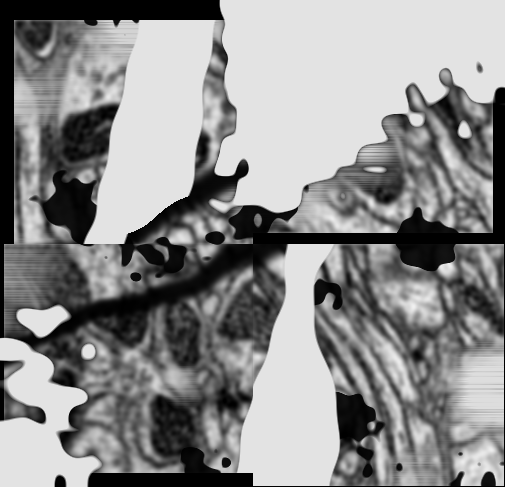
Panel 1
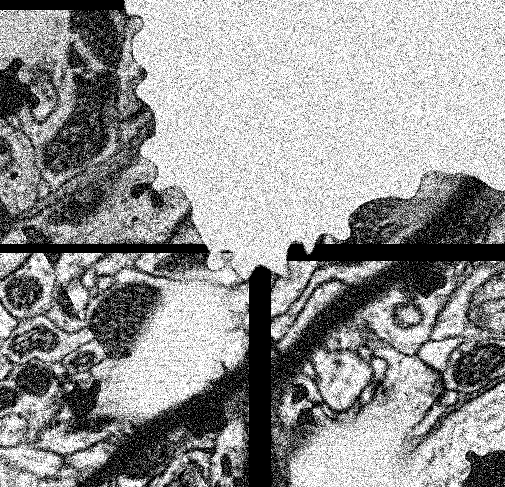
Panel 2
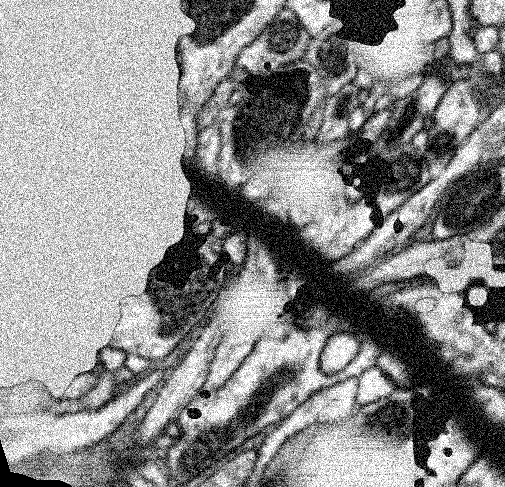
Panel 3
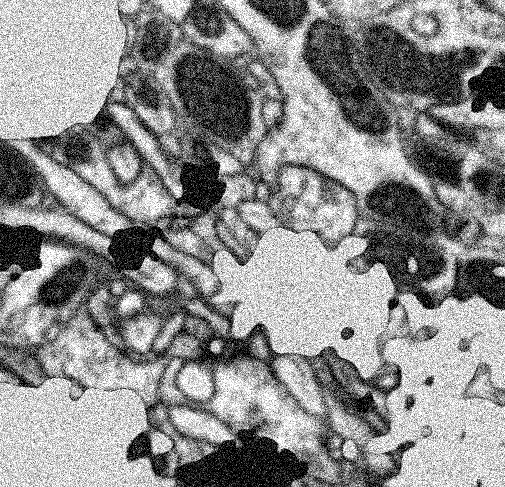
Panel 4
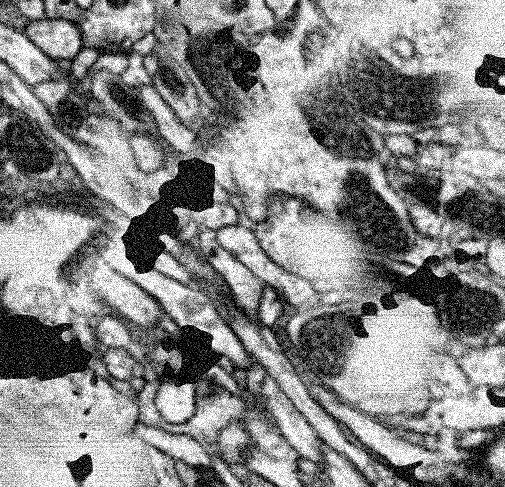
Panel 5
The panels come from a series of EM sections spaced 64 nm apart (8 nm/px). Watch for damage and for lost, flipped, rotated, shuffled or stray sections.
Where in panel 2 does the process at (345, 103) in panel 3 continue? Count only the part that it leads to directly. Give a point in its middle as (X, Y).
(81, 361)

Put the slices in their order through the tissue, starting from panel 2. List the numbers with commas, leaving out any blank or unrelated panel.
2, 3, 4, 5, 1

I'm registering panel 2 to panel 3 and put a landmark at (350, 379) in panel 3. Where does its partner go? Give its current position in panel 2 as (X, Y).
(429, 332)

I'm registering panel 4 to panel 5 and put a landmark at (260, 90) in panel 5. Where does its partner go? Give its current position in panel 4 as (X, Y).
(265, 76)

